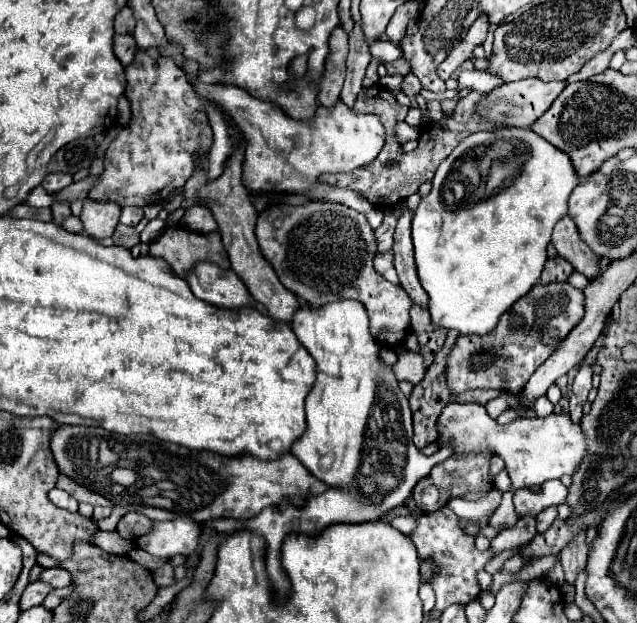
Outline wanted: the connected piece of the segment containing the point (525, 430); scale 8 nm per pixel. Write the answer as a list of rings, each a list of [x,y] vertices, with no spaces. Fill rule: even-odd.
[[[447,404],[439,416],[439,444],[453,442],[455,454],[493,452],[505,460],[505,470],[511,478],[511,490],[502,495],[502,501],[493,513],[489,524],[495,528],[513,527],[518,515],[513,505],[513,494],[521,488],[531,488],[547,480],[575,474],[587,454],[587,440],[581,424],[573,424],[567,414],[555,412],[547,418],[517,418],[505,426],[497,424],[481,404]]]

